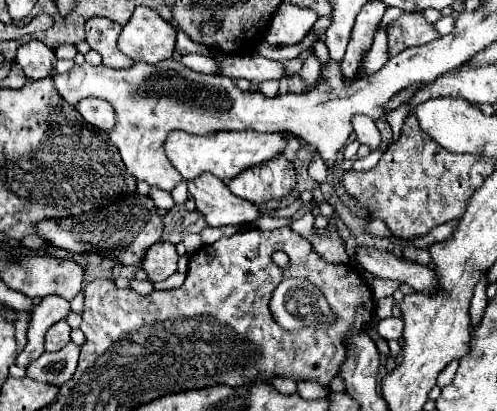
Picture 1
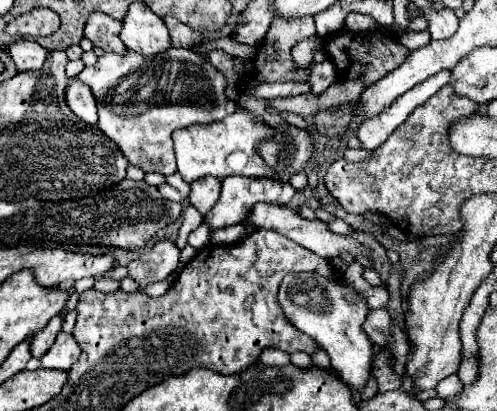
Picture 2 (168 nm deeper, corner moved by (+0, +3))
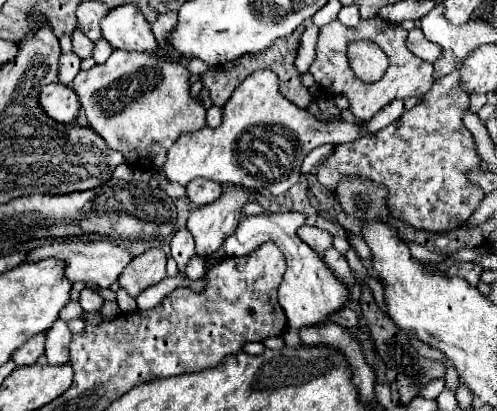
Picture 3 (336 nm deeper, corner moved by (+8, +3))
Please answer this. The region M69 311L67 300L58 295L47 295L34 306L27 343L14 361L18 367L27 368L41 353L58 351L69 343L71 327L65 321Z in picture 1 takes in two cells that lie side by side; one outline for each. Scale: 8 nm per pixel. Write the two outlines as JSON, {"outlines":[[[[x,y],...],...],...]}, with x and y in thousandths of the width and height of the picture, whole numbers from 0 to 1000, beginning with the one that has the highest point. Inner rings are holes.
{"outlines":[[[[95,718],[78,742],[68,745],[54,800],[54,835],[28,878],[36,893],[58,893],[82,859],[91,859],[93,808],[109,786],[131,779],[139,757],[135,730],[117,718]]],[[[131,779],[117,781],[101,793],[93,808],[89,849],[91,856],[107,856],[125,849],[143,827],[141,822],[143,796]]]]}

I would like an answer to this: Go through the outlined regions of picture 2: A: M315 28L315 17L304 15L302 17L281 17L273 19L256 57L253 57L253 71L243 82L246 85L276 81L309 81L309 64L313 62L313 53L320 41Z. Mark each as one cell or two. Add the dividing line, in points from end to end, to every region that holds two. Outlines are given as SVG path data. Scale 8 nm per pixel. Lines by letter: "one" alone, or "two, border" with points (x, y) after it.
A: two, border (316, 35), (300, 40), (290, 50), (292, 62), (298, 68), (307, 68)

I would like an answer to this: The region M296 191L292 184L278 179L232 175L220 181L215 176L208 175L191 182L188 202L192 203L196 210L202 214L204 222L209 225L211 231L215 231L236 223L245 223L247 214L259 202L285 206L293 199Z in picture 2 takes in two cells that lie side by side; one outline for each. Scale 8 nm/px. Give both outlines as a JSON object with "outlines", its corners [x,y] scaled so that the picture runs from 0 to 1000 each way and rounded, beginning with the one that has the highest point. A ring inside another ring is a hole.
{"outlines":[[[[433,428],[402,431],[384,443],[384,465],[378,491],[386,494],[408,530],[431,506],[443,484],[447,443]]],[[[467,426],[447,436],[447,467],[439,494],[410,528],[410,540],[421,547],[425,562],[441,560],[449,552],[463,552],[475,543],[493,543],[497,521],[507,513],[513,496],[537,491],[539,496],[573,501],[588,487],[596,460],[581,443],[567,443],[547,433],[517,433],[505,428]]]]}

